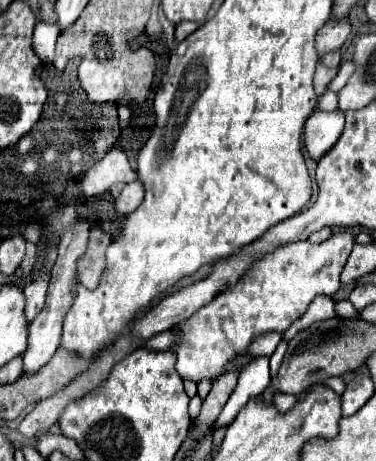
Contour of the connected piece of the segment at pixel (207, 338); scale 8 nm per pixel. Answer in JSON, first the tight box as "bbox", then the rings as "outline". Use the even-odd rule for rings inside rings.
{"bbox":[172,230,356,382],"outline":[[[346,230],[332,234],[322,244],[312,244],[308,240],[294,242],[280,246],[276,252],[256,262],[234,288],[224,290],[224,294],[220,292],[192,318],[178,324],[182,342],[172,348],[178,374],[196,382],[206,376],[214,380],[230,360],[248,348],[252,338],[266,332],[288,330],[316,296],[334,296],[340,288],[340,272],[354,248],[354,238],[356,234]]]}

